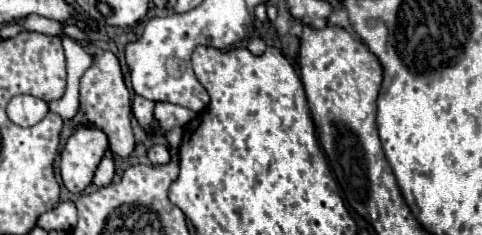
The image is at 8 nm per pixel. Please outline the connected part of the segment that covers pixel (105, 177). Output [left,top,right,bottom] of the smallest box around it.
[96,157,114,187]

